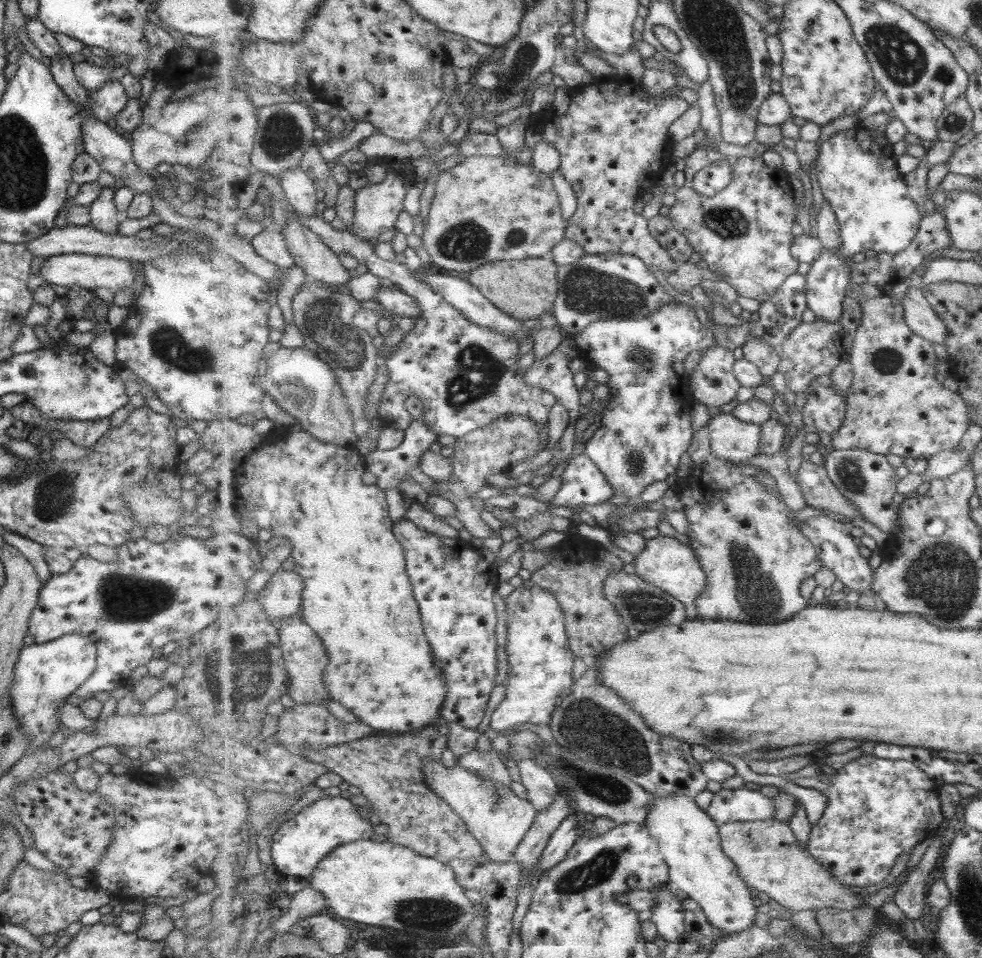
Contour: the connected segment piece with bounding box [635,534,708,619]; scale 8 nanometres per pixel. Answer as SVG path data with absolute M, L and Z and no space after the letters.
M659 534L658 537L649 539L646 550L635 556L635 570L645 582L683 602L689 619L700 618L696 600L707 586L707 573L703 570L694 549L689 545L683 544L673 536Z

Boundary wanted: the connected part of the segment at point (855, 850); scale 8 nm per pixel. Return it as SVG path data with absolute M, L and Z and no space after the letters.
M873 754L866 755L861 758L857 758L857 760L853 760L853 762L849 762L849 764L847 764L844 768L837 770L837 774L822 774L815 778L795 778L791 782L803 788L814 789L825 795L825 812L818 820L818 823L812 827L810 851L814 856L813 858L815 858L817 862L821 862L833 878L837 878L839 882L845 883L846 885L863 887L871 884L879 884L879 882L883 882L883 880L887 880L887 878L889 879L889 876L891 876L891 870L895 868L897 860L899 860L905 852L911 852L911 850L913 850L917 844L923 842L923 840L927 840L927 838L937 834L939 824L943 824L943 820L945 820L945 816L943 816L943 808L941 808L941 798L939 798L940 788L938 784L935 784L933 778L931 778L931 776L927 776L927 774L923 772L917 764L913 764L907 760L890 760L879 758Z

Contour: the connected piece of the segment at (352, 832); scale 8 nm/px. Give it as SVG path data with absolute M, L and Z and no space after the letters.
M341 796L325 797L307 806L292 819L284 821L273 835L271 843L272 860L279 875L310 878L321 860L339 846L371 839L375 834L374 820L363 818L357 807L351 800Z

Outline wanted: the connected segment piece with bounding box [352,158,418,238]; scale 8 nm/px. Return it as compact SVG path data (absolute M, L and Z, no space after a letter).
M369 158L367 162L378 162L386 168L387 175L381 182L370 186L367 185L365 188L356 191L356 216L352 226L353 230L361 233L364 238L377 238L379 234L394 228L397 216L403 212L403 200L407 196L407 190L409 190L409 186L417 183L415 178L418 175L413 176L410 174L409 169L405 167L405 160Z

